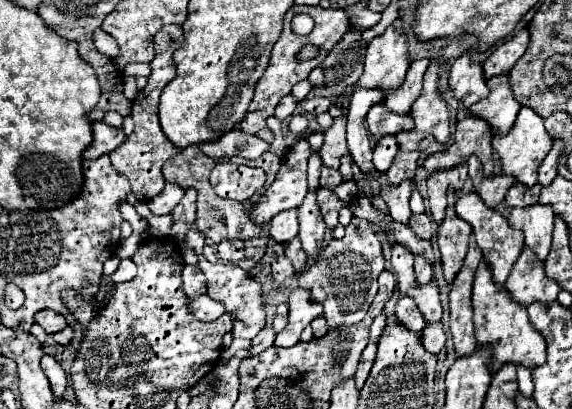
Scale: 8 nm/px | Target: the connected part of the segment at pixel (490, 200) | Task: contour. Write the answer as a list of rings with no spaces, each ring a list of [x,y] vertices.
[[[471,155],[467,159],[469,165],[469,177],[473,179],[473,187],[475,191],[481,195],[481,199],[489,205],[489,207],[497,207],[497,203],[505,197],[507,189],[511,187],[511,183],[515,181],[511,175],[491,175],[487,177],[481,169],[481,161],[477,155]]]

